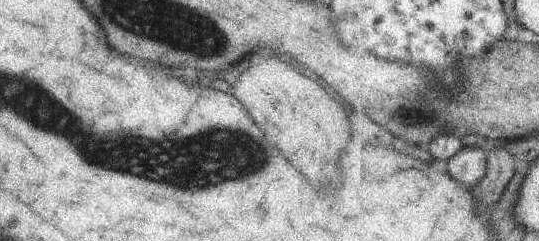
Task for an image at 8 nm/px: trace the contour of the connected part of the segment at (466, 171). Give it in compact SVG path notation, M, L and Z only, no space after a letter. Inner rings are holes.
M479 144L463 149L447 162L447 173L463 187L472 189L487 175L487 149Z

